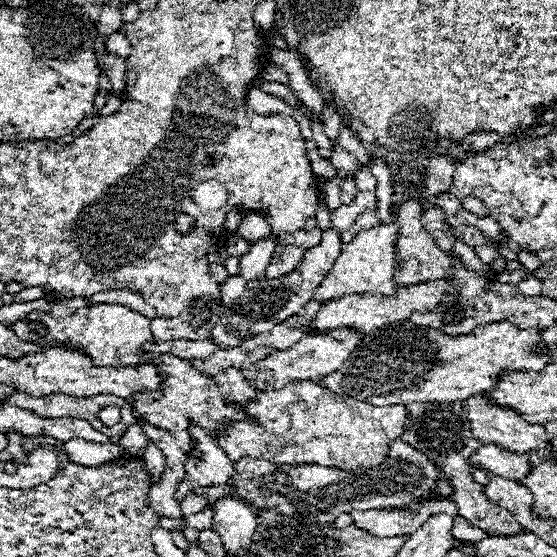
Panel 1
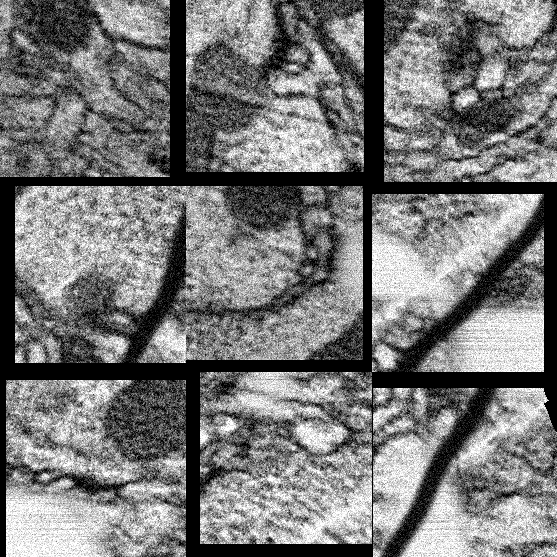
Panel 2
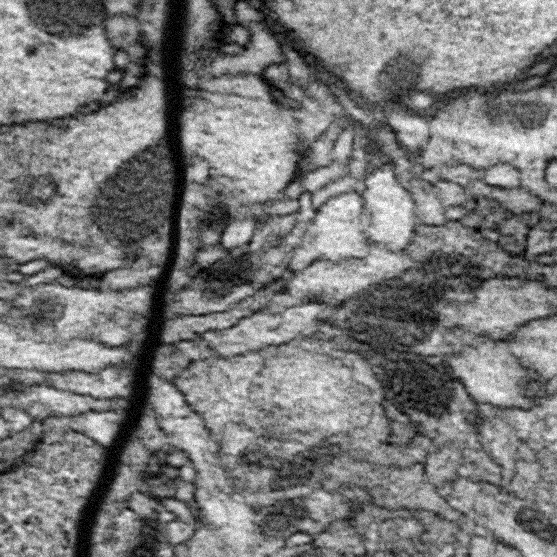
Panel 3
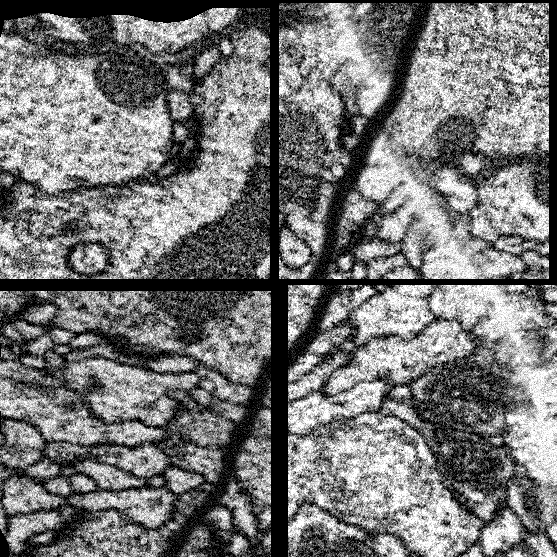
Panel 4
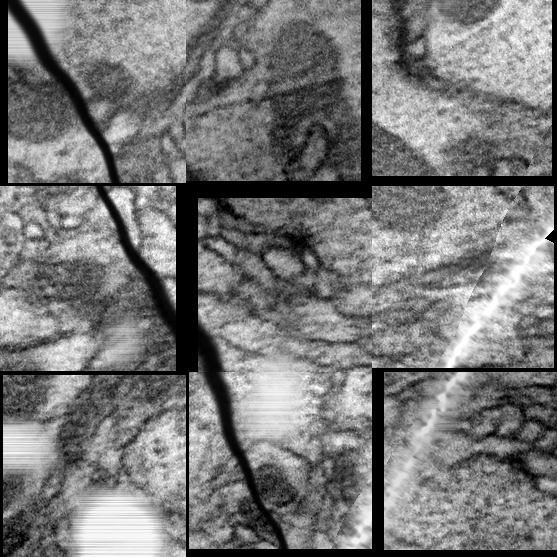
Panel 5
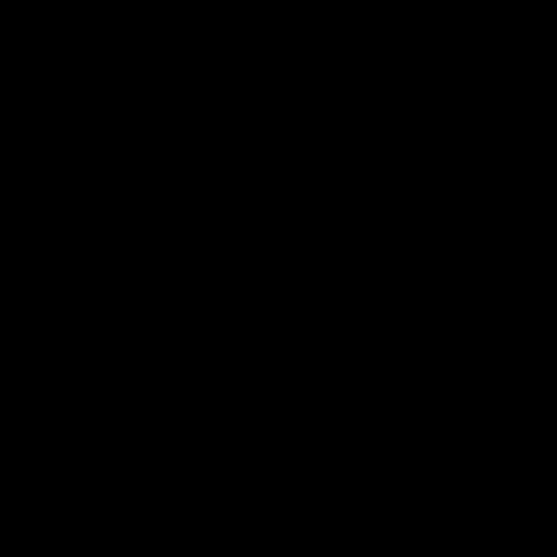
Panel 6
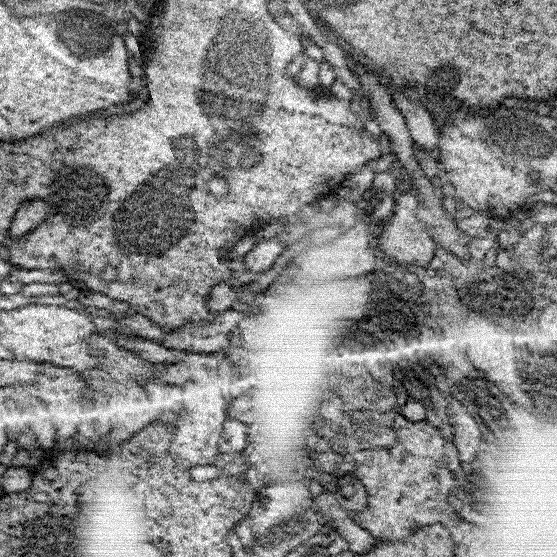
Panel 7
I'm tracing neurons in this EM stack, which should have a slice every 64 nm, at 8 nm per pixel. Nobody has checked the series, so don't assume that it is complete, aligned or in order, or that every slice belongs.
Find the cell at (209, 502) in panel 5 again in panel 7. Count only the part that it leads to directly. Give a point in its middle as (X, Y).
(357, 503)

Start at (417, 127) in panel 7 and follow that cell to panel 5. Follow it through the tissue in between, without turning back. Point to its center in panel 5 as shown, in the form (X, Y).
(123, 125)

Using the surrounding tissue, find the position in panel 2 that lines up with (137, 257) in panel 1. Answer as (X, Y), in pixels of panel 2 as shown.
(171, 447)

